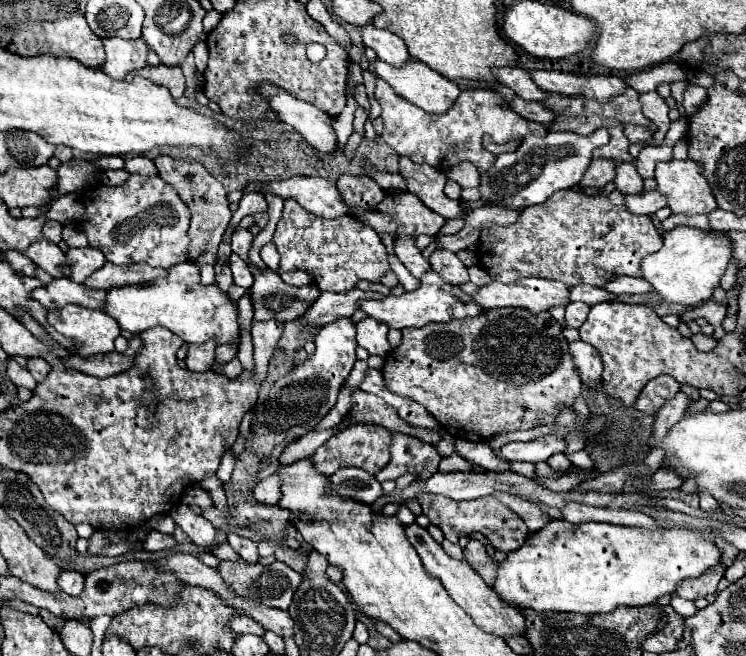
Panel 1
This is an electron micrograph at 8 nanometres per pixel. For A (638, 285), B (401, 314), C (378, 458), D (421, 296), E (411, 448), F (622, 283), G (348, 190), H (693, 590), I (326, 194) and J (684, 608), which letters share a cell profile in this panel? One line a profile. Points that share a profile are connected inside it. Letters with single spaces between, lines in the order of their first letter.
A F
B D
C
E
G
H
I
J

